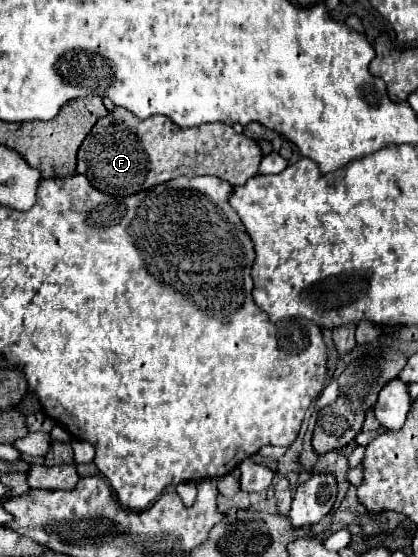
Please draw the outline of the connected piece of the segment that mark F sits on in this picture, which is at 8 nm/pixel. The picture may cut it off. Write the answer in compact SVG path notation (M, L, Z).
M115 107L109 115L101 117L77 155L77 173L85 175L93 187L113 197L129 197L143 189L151 189L179 175L217 175L231 183L231 187L243 185L257 175L261 161L261 149L247 135L235 133L225 123L207 123L201 127L183 129L171 119L155 115L145 121L133 117L127 109Z

